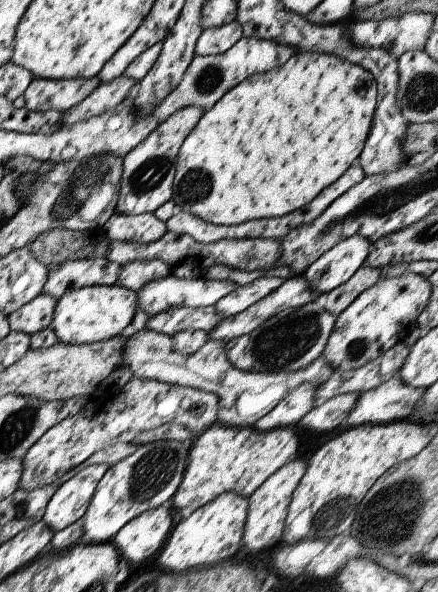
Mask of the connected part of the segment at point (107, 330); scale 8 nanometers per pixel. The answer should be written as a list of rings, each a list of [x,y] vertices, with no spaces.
[[[118,283],[112,286],[92,285],[66,291],[54,309],[50,325],[60,343],[69,345],[92,344],[121,335],[122,330],[132,322],[138,310],[137,294]]]

